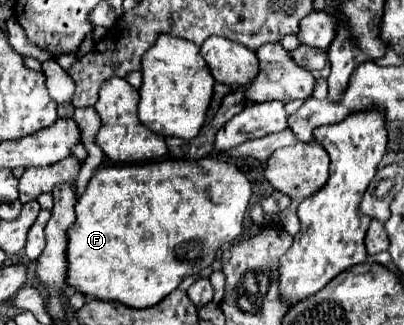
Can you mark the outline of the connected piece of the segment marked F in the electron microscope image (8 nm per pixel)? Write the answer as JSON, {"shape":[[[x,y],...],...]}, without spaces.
{"shape":[[[201,158],[195,162],[183,162],[183,160],[163,160],[163,162],[147,162],[147,164],[127,164],[127,166],[105,166],[99,168],[93,178],[89,180],[85,192],[79,196],[75,212],[77,212],[77,222],[67,230],[67,284],[91,298],[97,300],[107,300],[107,302],[117,302],[121,306],[127,308],[151,308],[155,304],[159,304],[165,296],[169,296],[173,290],[177,290],[177,286],[193,274],[199,274],[203,268],[209,268],[215,260],[217,250],[231,242],[235,236],[241,234],[243,230],[243,218],[249,206],[249,198],[251,198],[253,190],[249,180],[245,178],[245,174],[227,160],[219,160],[219,158]]]}

